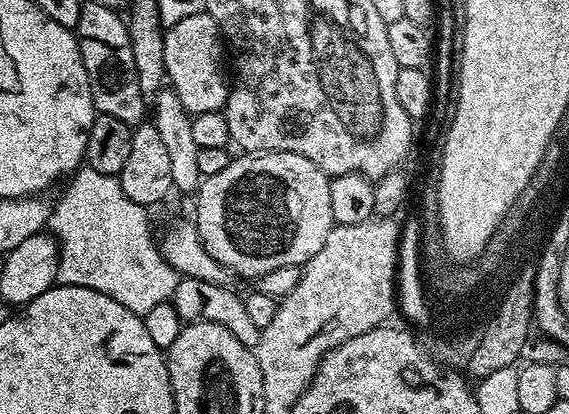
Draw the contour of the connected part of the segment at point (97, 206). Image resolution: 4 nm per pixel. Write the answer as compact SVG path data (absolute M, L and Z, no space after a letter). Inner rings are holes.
M81 167L68 183L68 191L61 195L60 202L55 202L47 224L47 228L58 238L60 247L57 282L98 291L140 316L171 300L182 275L168 264L159 246L151 240L147 215L149 212L145 206L134 203L126 196L120 186L119 176L102 175L89 167Z

